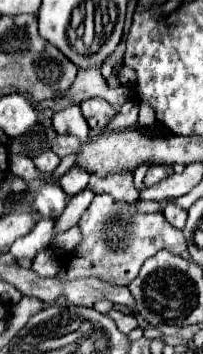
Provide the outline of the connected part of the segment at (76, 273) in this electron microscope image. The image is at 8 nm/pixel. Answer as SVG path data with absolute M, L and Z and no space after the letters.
M97 194L77 226L81 228L83 236L77 248L69 254L67 262L61 266L57 274L59 280L97 276L109 284L129 284L137 276L141 264L147 258L155 256L159 250L181 254L187 248L183 232L173 228L161 212L139 212L135 204L113 200L109 194Z

